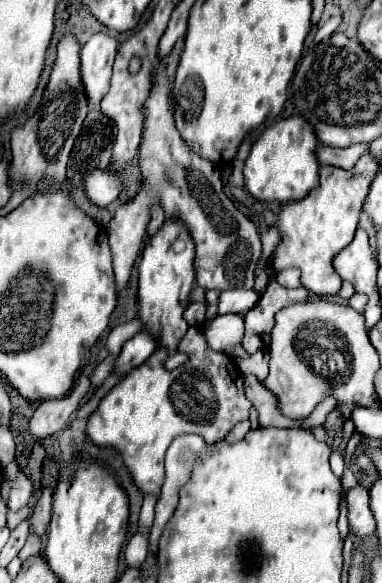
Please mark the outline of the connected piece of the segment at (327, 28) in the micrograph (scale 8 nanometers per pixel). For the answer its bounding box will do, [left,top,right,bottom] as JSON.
[314,16,342,44]

